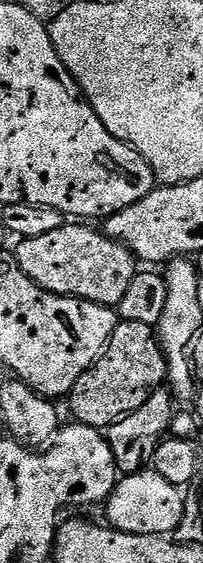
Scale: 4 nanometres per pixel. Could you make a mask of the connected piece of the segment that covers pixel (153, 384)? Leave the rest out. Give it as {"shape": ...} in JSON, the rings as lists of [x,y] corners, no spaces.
{"shape":[[[119,320],[112,339],[102,357],[72,387],[68,395],[70,413],[75,422],[99,431],[106,431],[148,403],[150,396],[163,388],[167,380],[166,356],[158,340],[155,326]]]}

